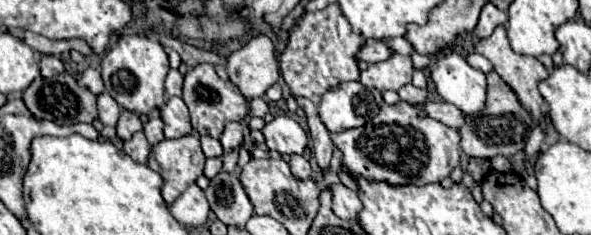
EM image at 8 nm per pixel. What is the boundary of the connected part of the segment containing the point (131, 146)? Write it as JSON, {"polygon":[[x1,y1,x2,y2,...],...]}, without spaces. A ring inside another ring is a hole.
{"polygon":[[135,132,131,140,127,140,123,144,123,150,139,164,145,164,147,162,147,156,151,152,151,144,145,140,145,134,143,132]]}

